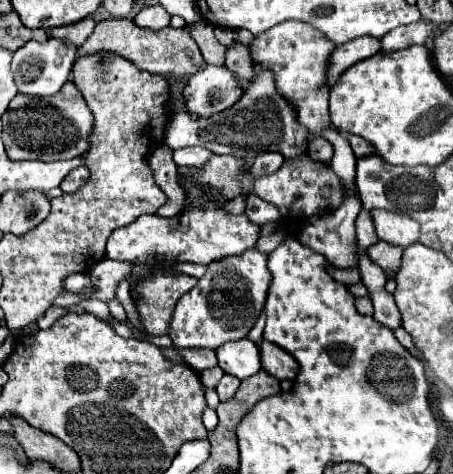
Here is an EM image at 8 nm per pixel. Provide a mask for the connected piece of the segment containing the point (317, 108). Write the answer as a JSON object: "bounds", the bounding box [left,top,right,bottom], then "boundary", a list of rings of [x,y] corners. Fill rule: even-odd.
{"bounds":[250,22,336,136],"boundary":[[[282,22],[264,34],[258,34],[252,44],[250,52],[256,64],[262,64],[270,68],[276,76],[276,88],[278,92],[288,98],[292,104],[296,104],[298,120],[316,136],[320,136],[322,128],[326,128],[330,122],[328,114],[328,88],[326,88],[326,66],[328,58],[336,46],[322,38],[322,34],[302,22]]]}

